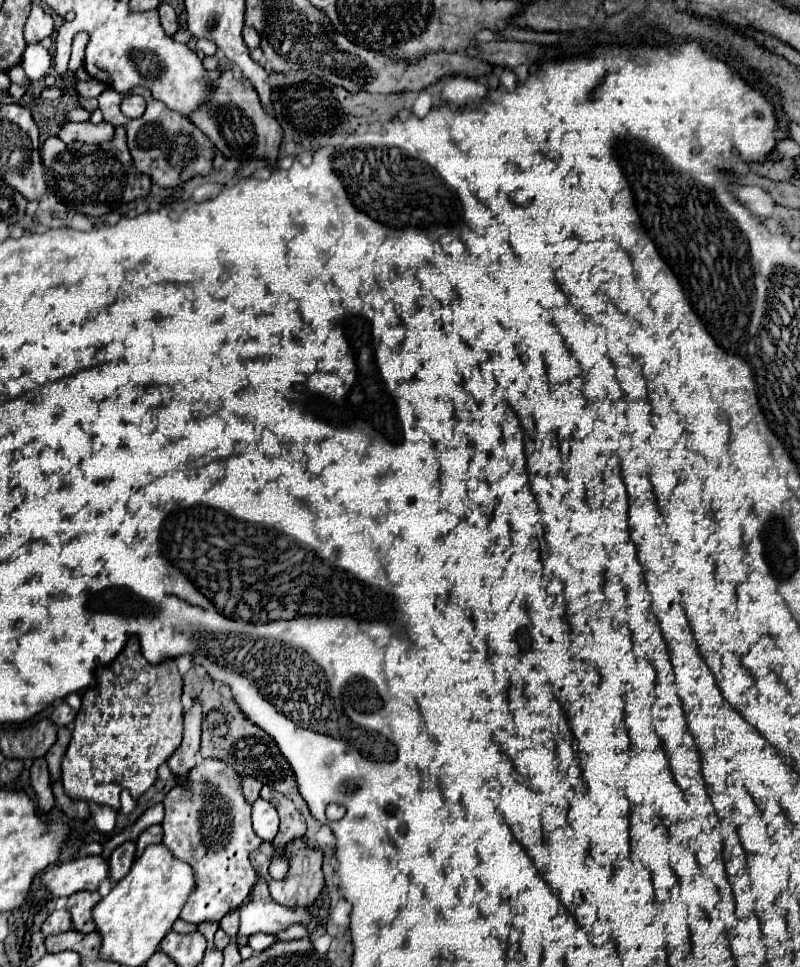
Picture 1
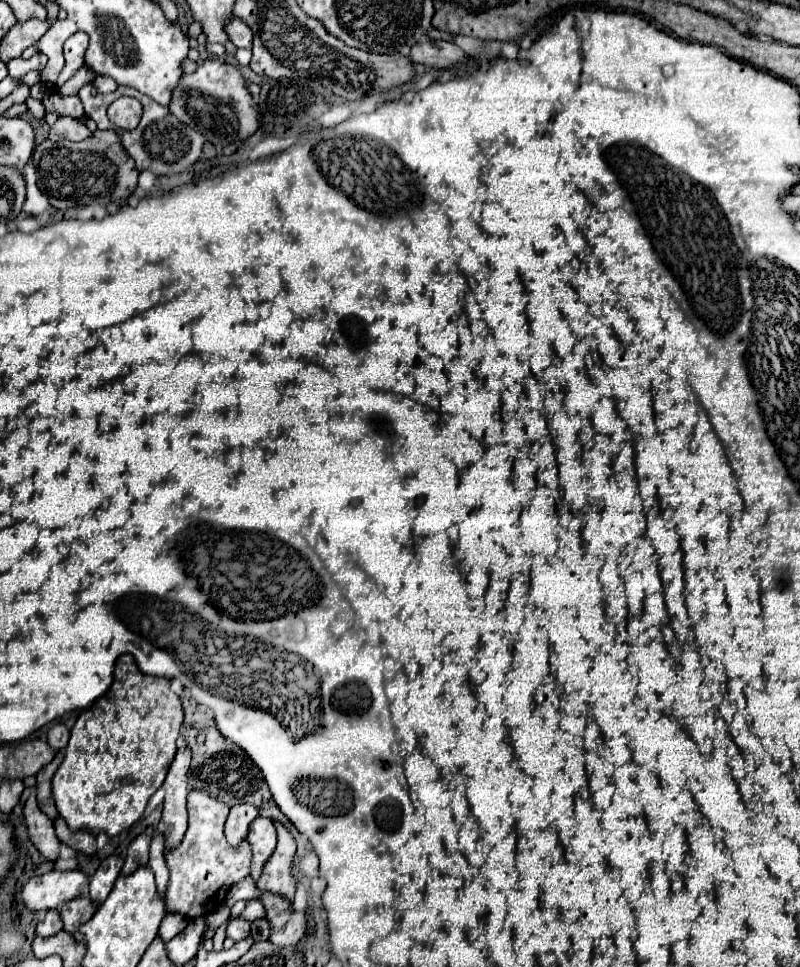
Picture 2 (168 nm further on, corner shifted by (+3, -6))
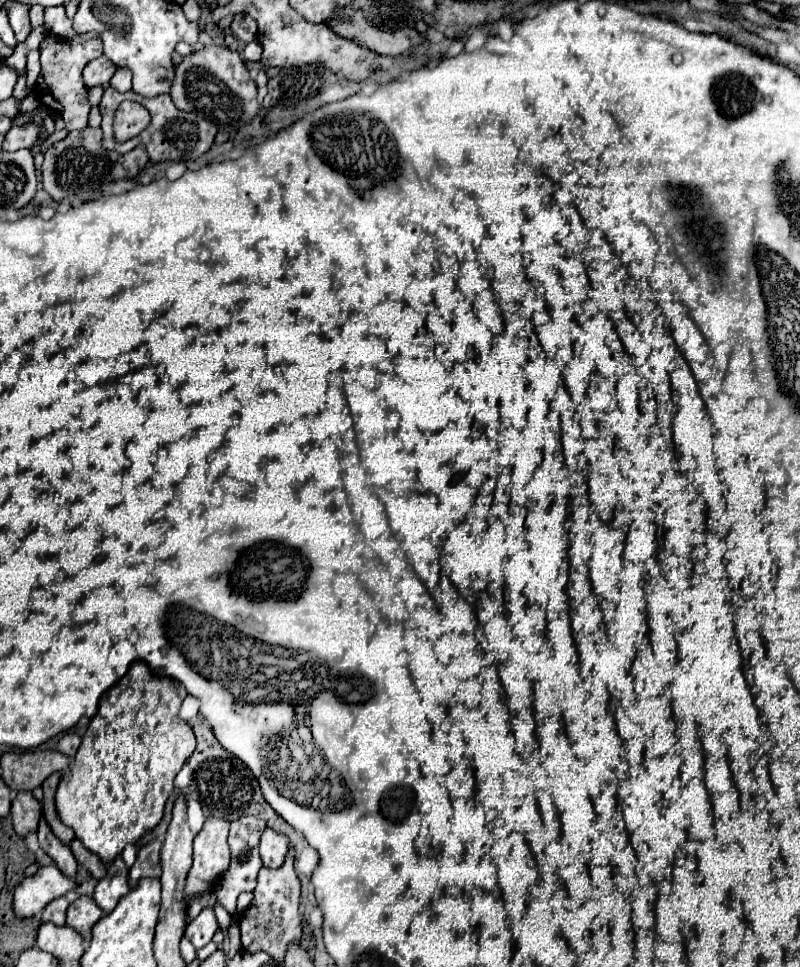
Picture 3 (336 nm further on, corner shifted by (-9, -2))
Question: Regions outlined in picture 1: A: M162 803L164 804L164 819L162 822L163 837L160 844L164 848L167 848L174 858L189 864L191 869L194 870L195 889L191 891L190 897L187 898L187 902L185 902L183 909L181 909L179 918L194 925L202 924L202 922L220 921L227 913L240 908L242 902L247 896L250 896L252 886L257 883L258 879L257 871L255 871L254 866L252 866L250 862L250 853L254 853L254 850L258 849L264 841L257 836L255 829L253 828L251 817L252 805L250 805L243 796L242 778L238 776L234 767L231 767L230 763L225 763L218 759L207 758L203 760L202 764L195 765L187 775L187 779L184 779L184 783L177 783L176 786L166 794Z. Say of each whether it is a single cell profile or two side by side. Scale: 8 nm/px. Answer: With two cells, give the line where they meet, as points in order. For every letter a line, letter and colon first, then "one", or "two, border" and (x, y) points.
A: one

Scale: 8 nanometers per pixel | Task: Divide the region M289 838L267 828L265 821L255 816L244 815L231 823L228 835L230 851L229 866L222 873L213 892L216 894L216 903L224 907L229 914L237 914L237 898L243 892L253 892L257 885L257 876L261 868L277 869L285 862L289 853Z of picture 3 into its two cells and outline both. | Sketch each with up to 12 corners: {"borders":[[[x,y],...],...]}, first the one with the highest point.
{"borders":[[[244,815],[231,823],[229,866],[213,892],[237,914],[237,898],[253,892],[263,868],[266,824]],[[264,829],[259,843],[263,867],[277,869],[290,849],[286,835]]]}

